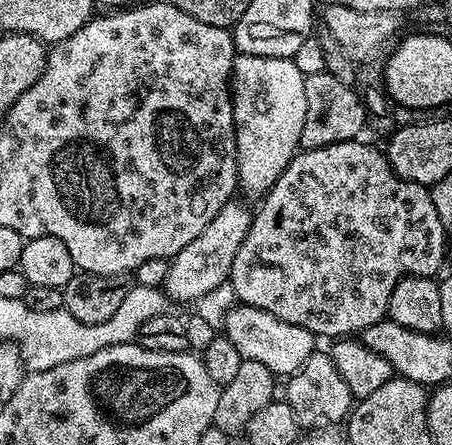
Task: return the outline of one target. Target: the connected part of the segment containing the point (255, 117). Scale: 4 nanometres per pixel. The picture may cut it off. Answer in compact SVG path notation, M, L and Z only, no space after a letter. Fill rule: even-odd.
M236 55L235 64L231 67L231 105L233 106L233 114L235 115L235 152L239 155L239 188L247 191L249 195L262 198L277 182L277 178L281 178L281 174L285 170L285 166L289 166L291 159L300 151L301 145L301 126L305 126L305 82L303 81L301 70L297 70L294 59L282 56L281 58L273 58L272 56L244 56Z

